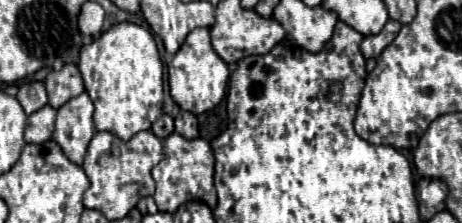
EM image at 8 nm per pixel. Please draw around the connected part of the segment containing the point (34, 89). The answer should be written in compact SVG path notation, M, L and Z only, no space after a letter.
M28 82L28 84L22 84L16 98L18 98L20 106L24 108L24 112L26 112L28 116L48 104L46 90L44 90L44 84L42 84L42 82Z

